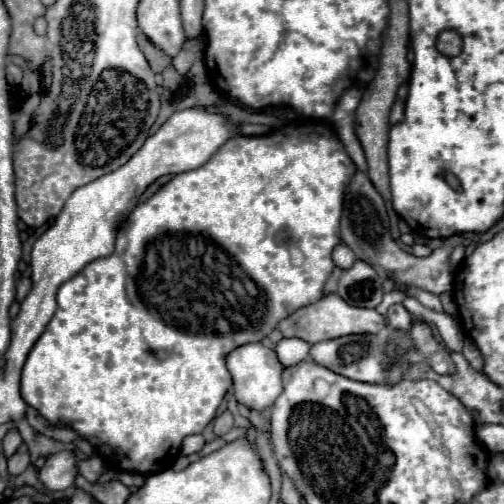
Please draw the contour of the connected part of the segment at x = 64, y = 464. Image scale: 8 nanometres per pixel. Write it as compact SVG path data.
M69 451L55 453L47 459L43 469L39 469L39 481L47 491L65 491L73 485L73 479L77 475L75 469L75 457Z

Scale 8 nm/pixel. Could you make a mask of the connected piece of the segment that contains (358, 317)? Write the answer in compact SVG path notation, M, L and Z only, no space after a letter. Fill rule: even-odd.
M333 293L327 297L321 297L313 305L297 309L293 315L289 315L287 319L283 319L279 323L279 331L283 333L283 337L299 337L311 345L325 341L325 339L337 339L343 335L365 335L365 333L377 335L385 327L387 327L385 317L381 313L377 313L375 309L357 309L357 307L341 301L341 297L337 297Z

